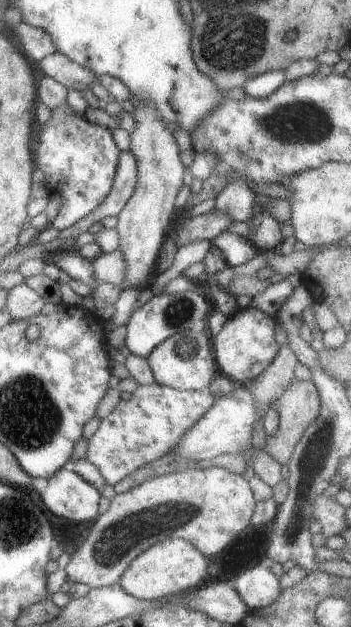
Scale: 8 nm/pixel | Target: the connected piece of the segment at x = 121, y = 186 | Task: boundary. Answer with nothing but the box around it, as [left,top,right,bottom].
[58,150,136,250]

